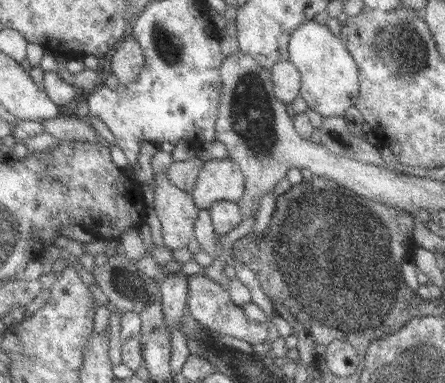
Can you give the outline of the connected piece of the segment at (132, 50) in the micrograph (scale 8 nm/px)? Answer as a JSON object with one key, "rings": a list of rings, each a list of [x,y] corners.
{"rings":[[[131,34],[116,47],[110,60],[112,74],[120,84],[135,82],[146,64],[145,52]]]}

